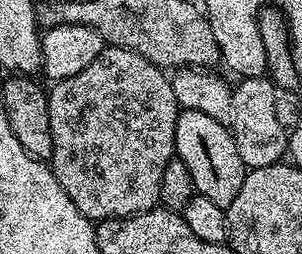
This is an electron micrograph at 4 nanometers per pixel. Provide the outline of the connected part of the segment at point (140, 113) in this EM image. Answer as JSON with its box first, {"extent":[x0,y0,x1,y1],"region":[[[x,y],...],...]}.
{"extent":[47,45,181,224],"region":[[[104,45],[89,68],[50,87],[47,103],[53,136],[49,165],[65,196],[69,196],[92,223],[98,224],[107,218],[137,216],[159,206],[159,185],[165,164],[176,157],[175,133],[181,109],[177,96],[173,96],[171,79],[160,67],[129,48]]]}

